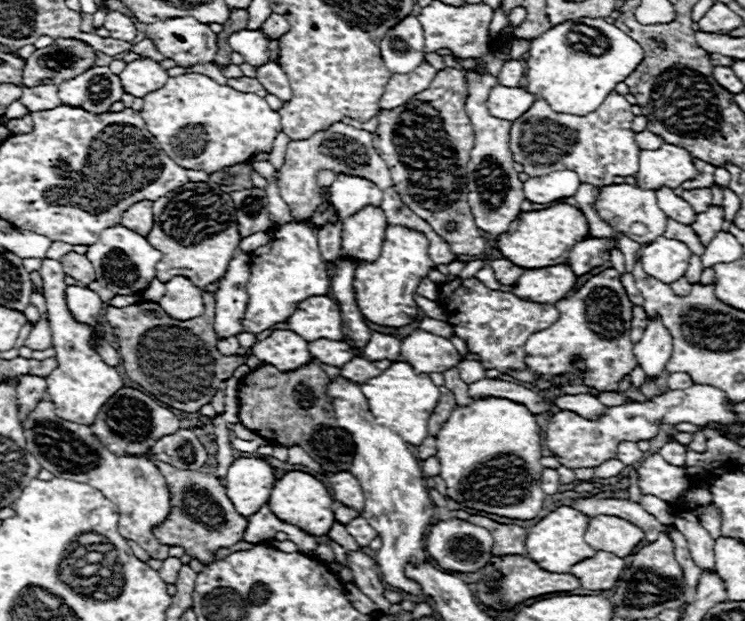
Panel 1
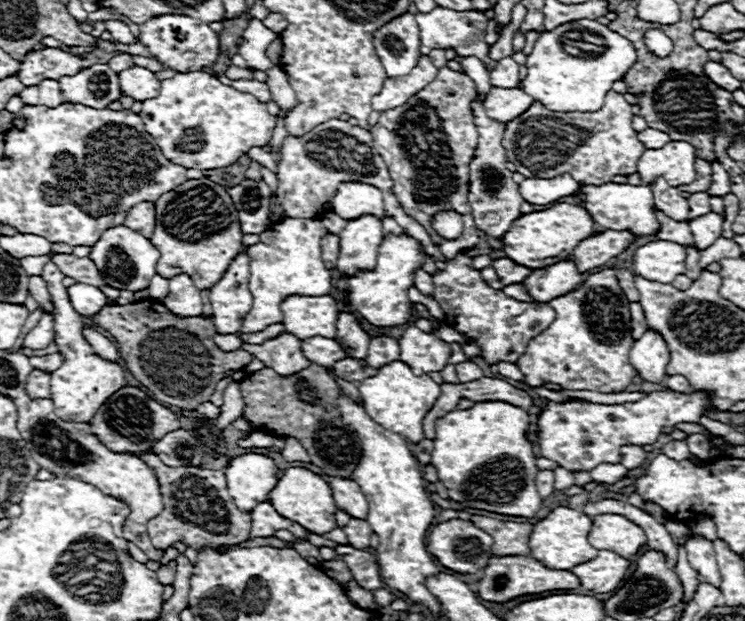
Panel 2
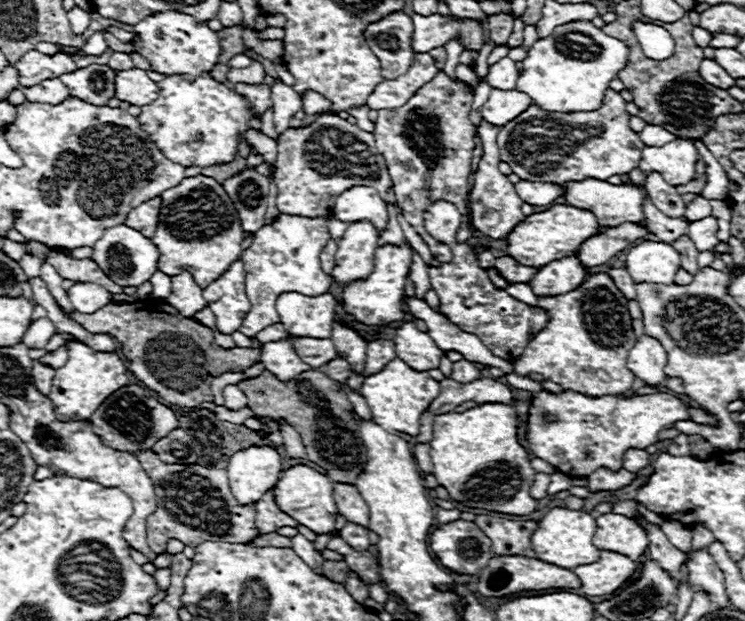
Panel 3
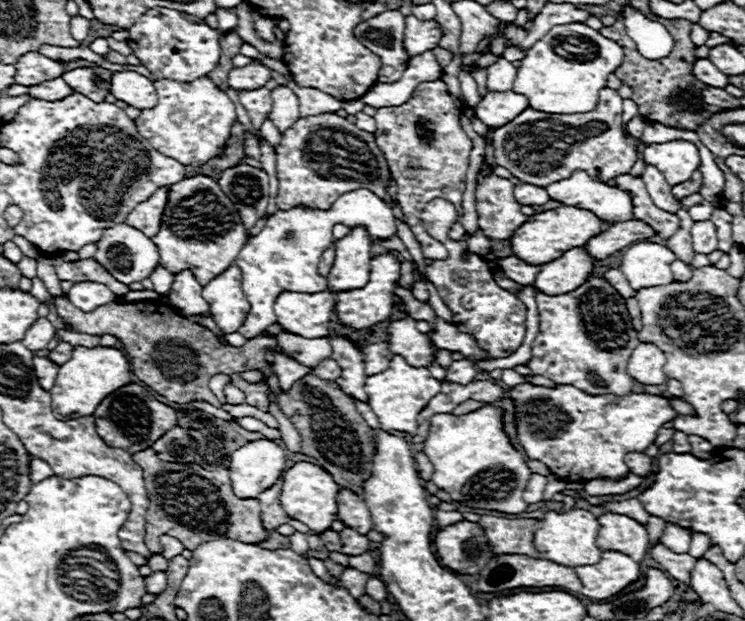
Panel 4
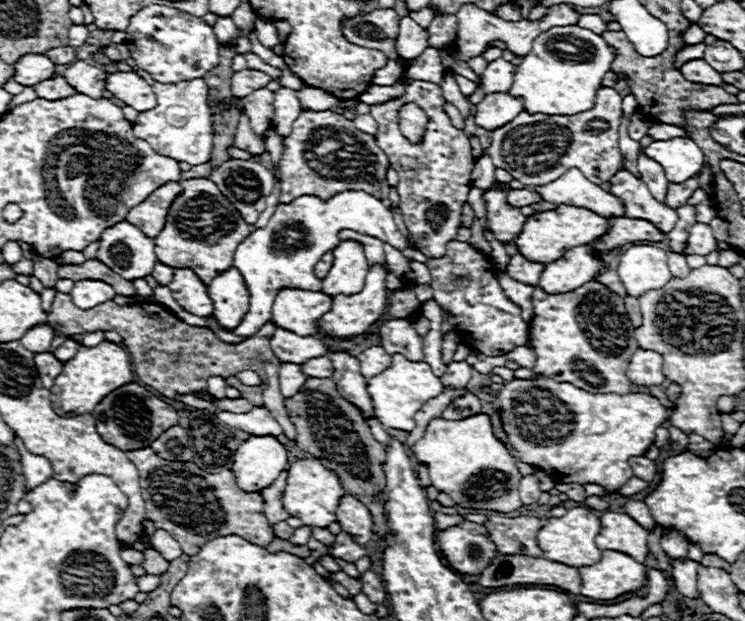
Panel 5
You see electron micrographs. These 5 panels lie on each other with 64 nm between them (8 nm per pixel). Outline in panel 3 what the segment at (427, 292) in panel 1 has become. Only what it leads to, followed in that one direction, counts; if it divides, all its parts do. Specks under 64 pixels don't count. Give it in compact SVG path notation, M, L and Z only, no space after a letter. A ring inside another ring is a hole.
M414 250L412 252L412 264L410 264L410 278L416 288L416 298L422 298L430 290L430 280L428 280L428 266L420 258L420 254Z

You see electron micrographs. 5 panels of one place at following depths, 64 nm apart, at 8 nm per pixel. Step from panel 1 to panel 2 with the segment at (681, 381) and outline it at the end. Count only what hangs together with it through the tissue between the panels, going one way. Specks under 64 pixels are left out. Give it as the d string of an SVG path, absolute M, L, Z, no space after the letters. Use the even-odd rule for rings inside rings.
M668 376L666 378L666 386L670 390L674 390L674 392L688 392L688 382L682 376Z

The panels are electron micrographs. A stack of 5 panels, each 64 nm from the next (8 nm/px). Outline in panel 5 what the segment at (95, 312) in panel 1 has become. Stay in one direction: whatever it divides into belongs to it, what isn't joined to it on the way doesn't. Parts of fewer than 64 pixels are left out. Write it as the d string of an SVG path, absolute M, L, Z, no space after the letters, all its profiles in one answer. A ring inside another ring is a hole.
M78 280L70 292L74 304L82 310L94 308L116 296L114 288L102 280Z

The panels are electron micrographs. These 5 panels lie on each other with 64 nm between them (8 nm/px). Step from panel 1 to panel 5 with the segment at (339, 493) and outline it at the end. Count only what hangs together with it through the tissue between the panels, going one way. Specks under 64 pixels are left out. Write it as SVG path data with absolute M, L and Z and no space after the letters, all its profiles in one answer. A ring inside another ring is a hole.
M346 494L342 498L342 502L338 504L338 510L336 510L336 516L338 516L338 524L342 526L342 532L350 534L354 538L354 542L358 542L360 546L366 546L372 540L372 536L374 536L372 514L354 496Z

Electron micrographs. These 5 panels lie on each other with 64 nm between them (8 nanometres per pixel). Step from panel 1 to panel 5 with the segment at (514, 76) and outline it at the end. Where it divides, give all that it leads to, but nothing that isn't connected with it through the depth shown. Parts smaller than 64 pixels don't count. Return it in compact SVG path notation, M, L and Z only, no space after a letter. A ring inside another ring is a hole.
M498 58L496 62L490 62L488 68L482 74L482 90L484 94L494 94L498 90L508 92L514 82L514 64Z

